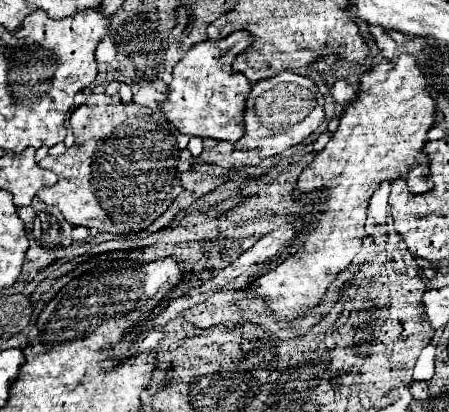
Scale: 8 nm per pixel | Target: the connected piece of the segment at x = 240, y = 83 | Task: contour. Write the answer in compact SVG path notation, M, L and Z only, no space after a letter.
M236 31L220 41L204 41L194 45L184 59L174 67L168 99L162 103L162 111L170 123L190 137L210 137L218 141L236 143L244 135L244 107L250 93L250 81L242 73L232 71L236 55L244 53L254 43L248 31Z

